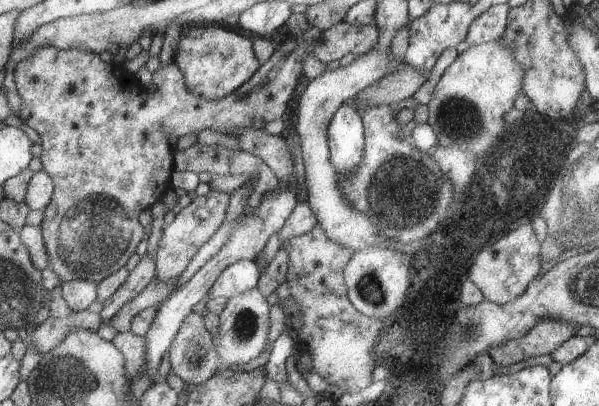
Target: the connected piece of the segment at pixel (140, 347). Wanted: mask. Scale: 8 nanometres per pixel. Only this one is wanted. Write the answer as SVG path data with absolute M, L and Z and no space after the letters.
M129 331L126 333L117 333L112 343L116 345L125 356L126 372L130 380L138 379L146 368L147 340Z

